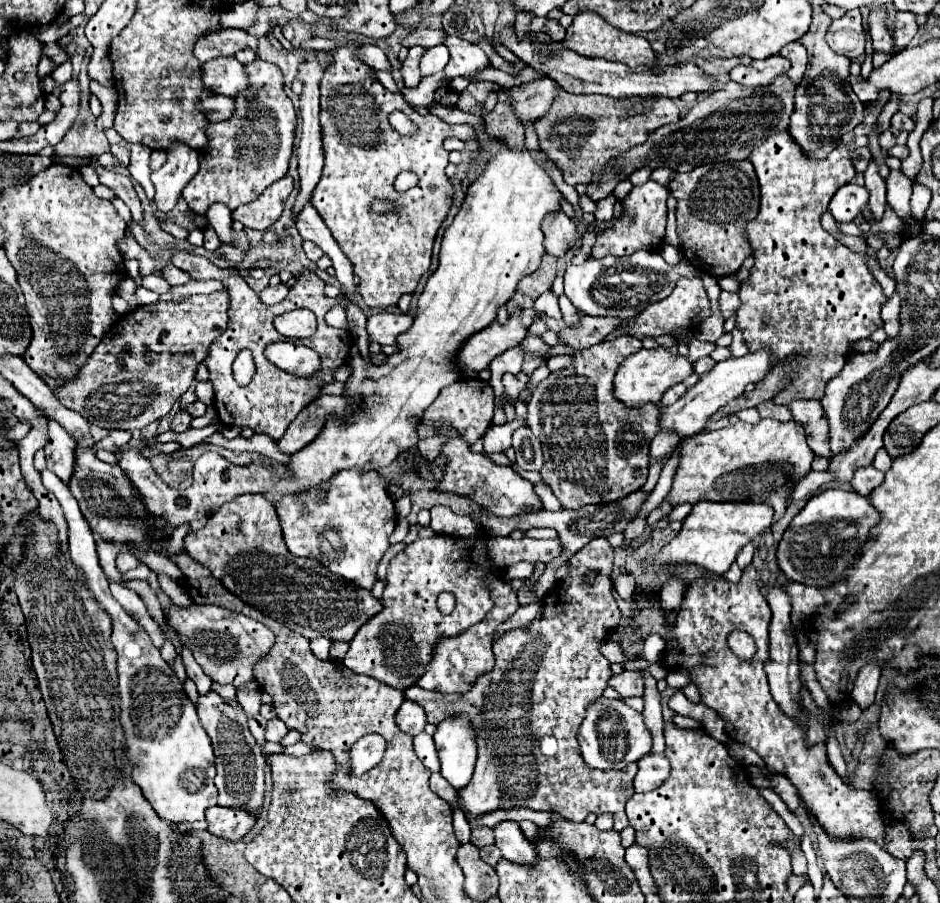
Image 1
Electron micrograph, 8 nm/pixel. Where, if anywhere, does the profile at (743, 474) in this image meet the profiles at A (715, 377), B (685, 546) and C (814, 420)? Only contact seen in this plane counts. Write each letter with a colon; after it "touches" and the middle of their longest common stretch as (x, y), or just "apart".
A: touches (691, 435)
B: touches (738, 502)
C: touches (805, 436)

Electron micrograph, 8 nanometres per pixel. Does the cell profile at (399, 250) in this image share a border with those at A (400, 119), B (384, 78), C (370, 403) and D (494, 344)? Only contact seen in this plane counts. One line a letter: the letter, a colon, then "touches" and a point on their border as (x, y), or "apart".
A: touches (408, 117)
B: touches (384, 86)
C: touches (454, 124)
D: apart

